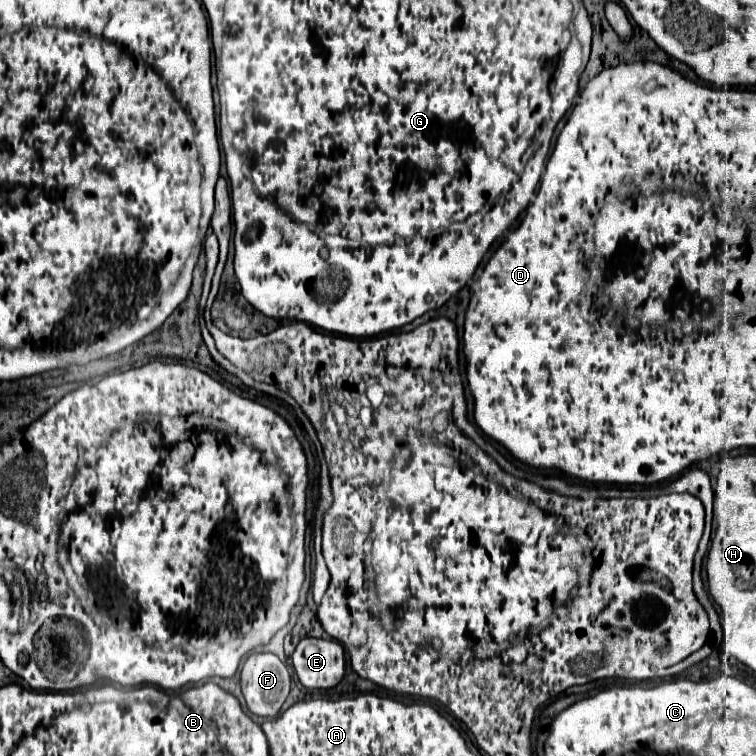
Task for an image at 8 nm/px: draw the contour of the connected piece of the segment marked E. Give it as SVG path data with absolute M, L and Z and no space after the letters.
M303 638L291 660L299 682L309 690L333 688L345 674L345 650L337 640Z

